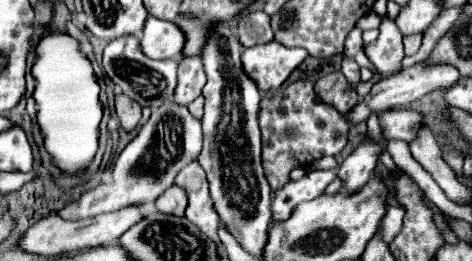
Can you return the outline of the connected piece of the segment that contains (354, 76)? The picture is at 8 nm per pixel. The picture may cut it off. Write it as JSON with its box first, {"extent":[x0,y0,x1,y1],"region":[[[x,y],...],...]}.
{"extent":[341,58,359,86],"region":[[[343,58],[343,66],[341,66],[341,72],[343,72],[343,76],[347,78],[347,82],[351,84],[351,86],[357,86],[359,84],[359,66],[355,64],[355,62],[349,62],[347,58]]]}

